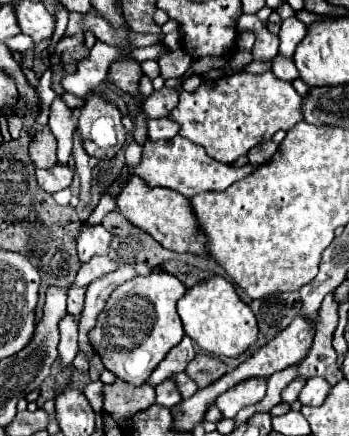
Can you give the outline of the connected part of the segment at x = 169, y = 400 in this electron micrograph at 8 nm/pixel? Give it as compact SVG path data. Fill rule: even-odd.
M165 380L157 386L157 404L163 408L173 408L181 402L181 392L173 380Z

